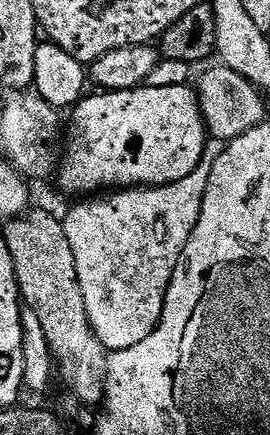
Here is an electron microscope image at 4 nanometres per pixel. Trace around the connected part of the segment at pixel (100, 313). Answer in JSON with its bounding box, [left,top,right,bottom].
[62,164,210,352]

